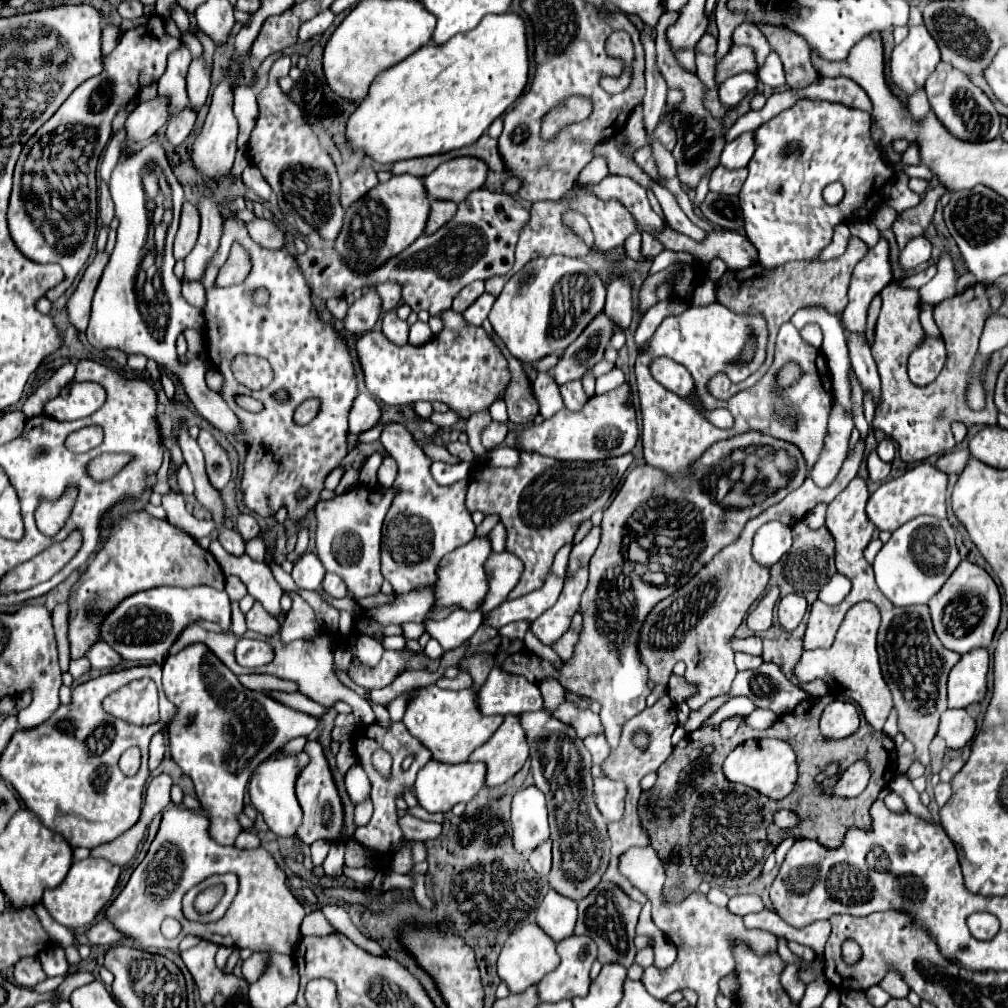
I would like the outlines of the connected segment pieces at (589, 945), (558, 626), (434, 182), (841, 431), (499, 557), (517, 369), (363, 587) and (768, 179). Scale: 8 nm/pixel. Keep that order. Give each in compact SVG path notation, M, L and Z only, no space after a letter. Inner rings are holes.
M569 936L557 942L561 964L539 982L541 1002L559 1002L563 998L585 996L589 992L589 970L597 960L597 946L587 936Z
M579 570L573 578L565 578L563 592L555 602L555 606L545 610L545 614L531 624L533 634L541 642L553 644L569 628L573 614L579 610L579 600L585 586L587 586L587 570Z
M459 156L443 162L425 176L425 188L431 198L461 202L469 192L483 188L489 174L489 166L473 156Z
M835 398L823 450L819 454L819 460L815 462L815 468L811 468L811 478L817 486L827 486L837 476L837 470L841 468L847 448L849 448L853 426L855 424L853 424L851 414Z
M491 554L485 562L487 578L489 578L489 592L483 602L481 612L489 612L497 608L501 602L505 602L507 594L517 586L521 574L523 574L523 562L515 558L515 554Z
M513 358L511 370L511 386L507 386L507 410L509 410L509 420L513 424L529 424L537 416L537 402L533 398L529 380L523 372L523 364Z
M355 486L349 492L335 496L333 500L319 502L315 506L317 514L317 556L323 560L323 566L327 572L337 574L349 594L353 598L365 598L371 594L377 594L383 576L381 576L381 526L387 510L391 508L391 502L395 498L395 488L387 488L383 494L367 488L367 486Z
M799 100L793 108L783 110L753 132L755 154L747 166L749 176L739 198L747 238L759 250L759 264L763 268L773 270L791 260L815 260L829 246L835 224L851 218L865 218L881 202L881 190L893 178L893 168L885 164L881 150L871 140L869 128L871 114L865 110L827 100ZM831 182L841 182L845 188L845 198L837 206L823 200L823 188Z

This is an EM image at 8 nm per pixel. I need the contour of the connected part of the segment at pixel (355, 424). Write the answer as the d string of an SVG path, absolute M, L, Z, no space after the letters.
M359 392L359 396L355 398L351 412L349 412L349 432L351 434L361 434L369 428L373 428L379 422L379 404L377 400L367 394L367 392Z

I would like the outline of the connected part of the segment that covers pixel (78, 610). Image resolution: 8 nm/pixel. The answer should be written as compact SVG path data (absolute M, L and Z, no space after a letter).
M131 512L113 526L101 550L81 574L75 594L69 598L71 658L85 656L87 648L99 640L97 628L103 616L115 608L117 602L139 590L157 586L211 586L215 590L223 590L225 576L211 552L203 550L195 538L171 526L167 520L153 518L145 512Z

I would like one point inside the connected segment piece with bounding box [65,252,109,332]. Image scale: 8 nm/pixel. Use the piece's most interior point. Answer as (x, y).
(78, 307)

